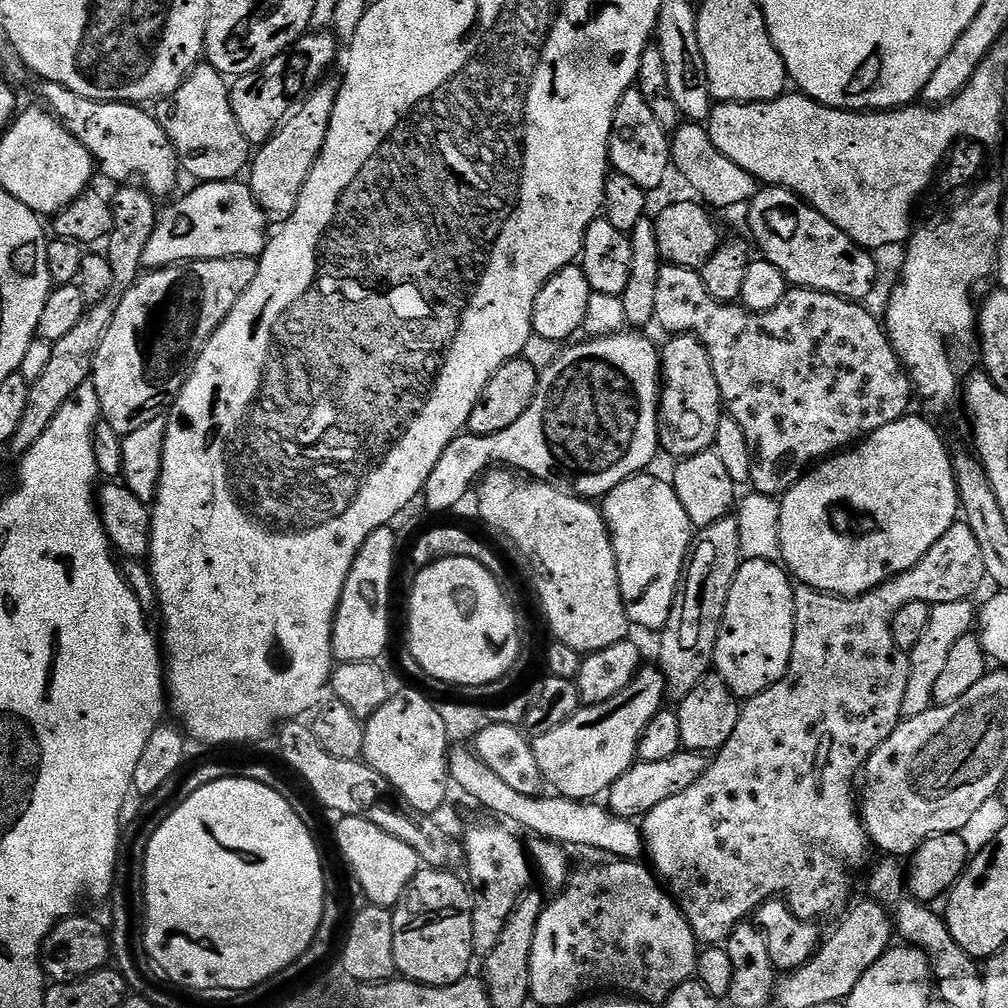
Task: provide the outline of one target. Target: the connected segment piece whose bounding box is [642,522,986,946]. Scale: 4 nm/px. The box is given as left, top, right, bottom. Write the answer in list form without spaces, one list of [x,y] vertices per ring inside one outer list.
[[[957,522],[950,526],[950,530],[946,530],[946,534],[942,534],[942,538],[938,538],[938,542],[934,542],[934,546],[930,546],[928,553],[914,567],[898,574],[892,580],[887,580],[885,584],[878,585],[866,594],[831,596],[829,592],[819,592],[816,588],[807,586],[796,588],[794,650],[786,674],[777,684],[770,686],[762,694],[747,697],[743,701],[738,726],[734,726],[732,740],[726,742],[726,746],[722,746],[720,751],[711,757],[706,774],[702,774],[702,778],[698,778],[694,786],[682,790],[682,794],[674,794],[674,798],[666,798],[666,802],[654,806],[654,810],[650,810],[642,818],[647,859],[652,859],[650,864],[655,875],[663,881],[667,891],[679,904],[680,911],[687,918],[688,925],[692,927],[692,932],[701,945],[723,945],[728,935],[741,922],[747,921],[756,909],[761,908],[768,900],[782,898],[795,916],[813,922],[819,921],[821,919],[819,916],[828,916],[835,908],[849,903],[848,895],[852,892],[852,880],[848,877],[848,871],[858,867],[867,858],[868,846],[870,847],[869,834],[858,811],[858,792],[857,789],[856,792],[852,789],[852,783],[855,780],[857,783],[865,763],[872,757],[874,750],[878,750],[878,746],[882,746],[882,742],[886,742],[886,738],[890,738],[890,734],[902,723],[902,717],[905,715],[904,699],[908,693],[910,674],[914,671],[909,653],[904,650],[894,650],[892,624],[896,621],[898,610],[902,610],[902,606],[910,602],[926,602],[930,606],[939,606],[946,602],[967,600],[975,597],[974,594],[979,590],[980,583],[985,583],[985,580],[982,546],[979,545],[978,538],[975,537],[974,530],[968,523]]]

